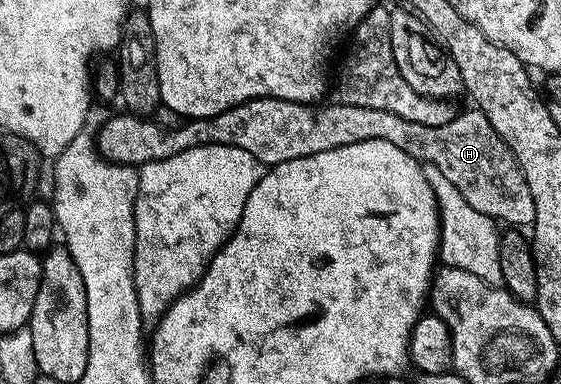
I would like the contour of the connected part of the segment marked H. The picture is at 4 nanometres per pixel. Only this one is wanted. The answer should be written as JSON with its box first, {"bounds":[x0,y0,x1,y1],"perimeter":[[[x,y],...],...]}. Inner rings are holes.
{"bounds":[96,98,536,228],"perimeter":[[[249,98],[238,106],[229,106],[224,112],[216,116],[204,119],[183,120],[176,128],[162,127],[153,120],[145,120],[143,117],[120,112],[116,118],[110,119],[96,134],[96,149],[107,162],[119,162],[122,166],[141,168],[148,162],[162,160],[168,156],[176,156],[176,152],[188,152],[188,148],[200,148],[208,144],[224,144],[244,148],[263,167],[269,168],[276,164],[284,164],[288,160],[296,160],[300,156],[310,156],[316,152],[326,152],[328,148],[344,148],[344,144],[360,144],[360,140],[388,140],[396,148],[400,148],[402,154],[407,154],[411,160],[417,160],[422,164],[429,164],[440,168],[448,184],[476,208],[484,216],[497,220],[510,228],[530,228],[534,225],[536,216],[536,204],[532,200],[532,192],[524,180],[518,161],[514,159],[514,153],[508,148],[508,144],[492,128],[488,116],[477,108],[469,108],[463,114],[455,113],[448,124],[439,126],[425,126],[412,120],[404,120],[404,116],[396,116],[396,112],[388,112],[380,108],[360,108],[347,102],[331,101],[331,106],[326,104],[310,105],[301,102],[289,102],[279,98]]]}

